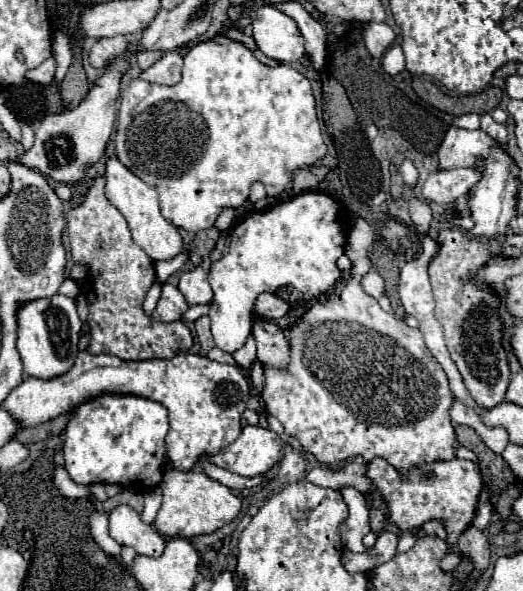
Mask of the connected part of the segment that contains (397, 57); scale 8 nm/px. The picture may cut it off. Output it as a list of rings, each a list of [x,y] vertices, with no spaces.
[[[398,44],[390,46],[382,58],[382,66],[388,74],[400,74],[404,68],[406,68],[406,62],[404,62],[404,52]]]

